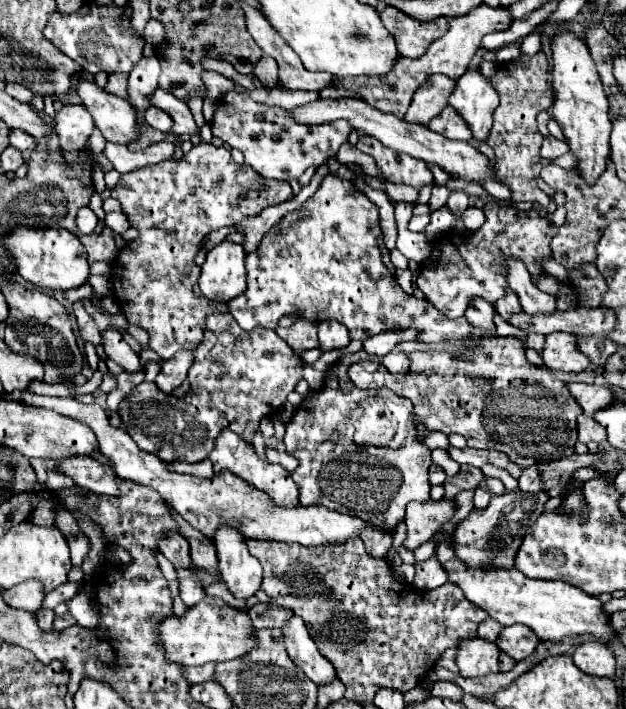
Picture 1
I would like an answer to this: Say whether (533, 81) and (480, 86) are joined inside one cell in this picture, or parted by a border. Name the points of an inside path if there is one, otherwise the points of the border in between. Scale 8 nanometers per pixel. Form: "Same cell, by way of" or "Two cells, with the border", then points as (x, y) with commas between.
Two cells, with the border (486, 141), (493, 124), (494, 112), (499, 106), (498, 91), (494, 88), (489, 78)

